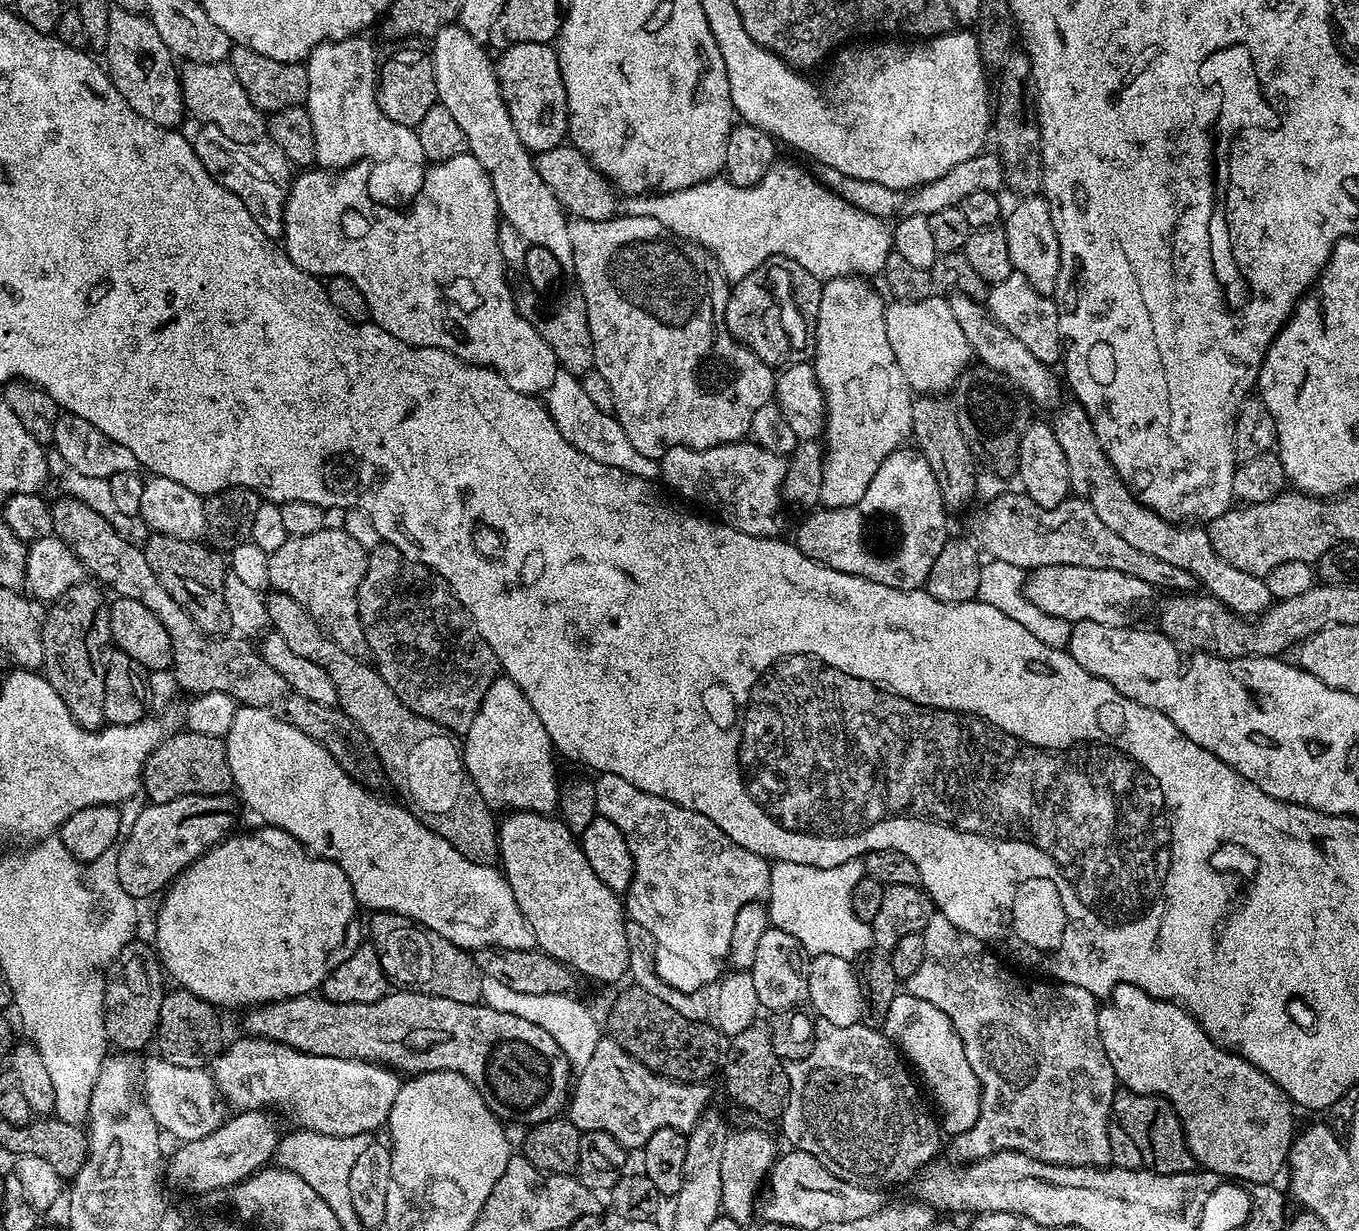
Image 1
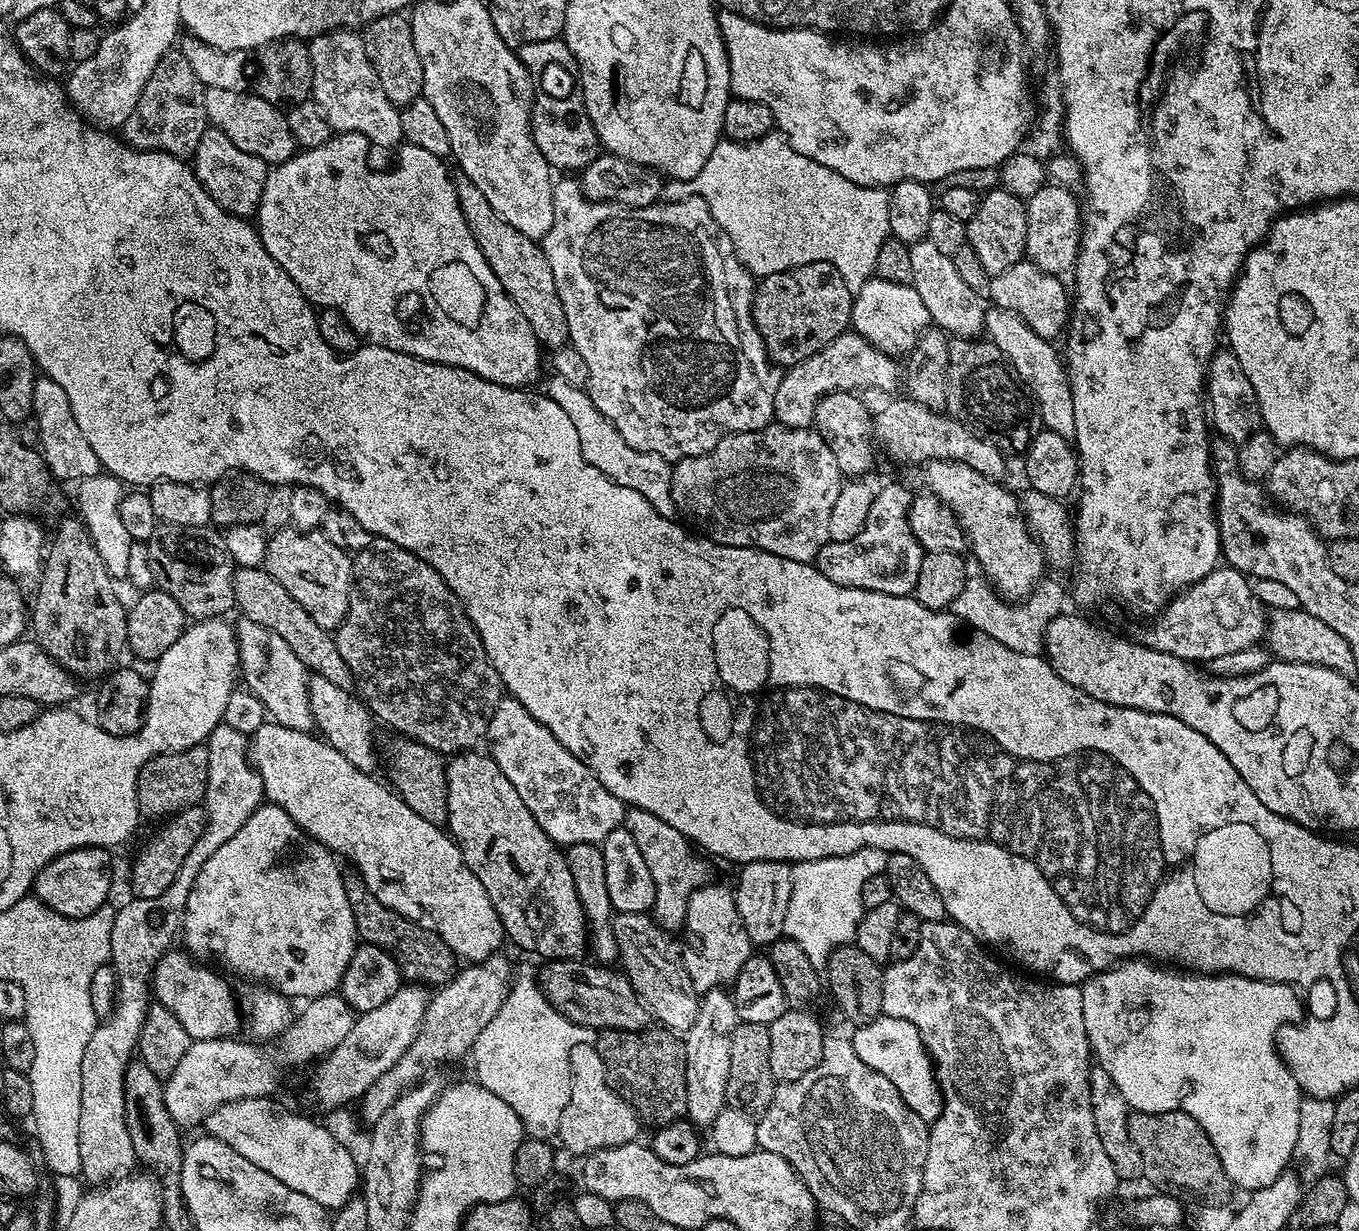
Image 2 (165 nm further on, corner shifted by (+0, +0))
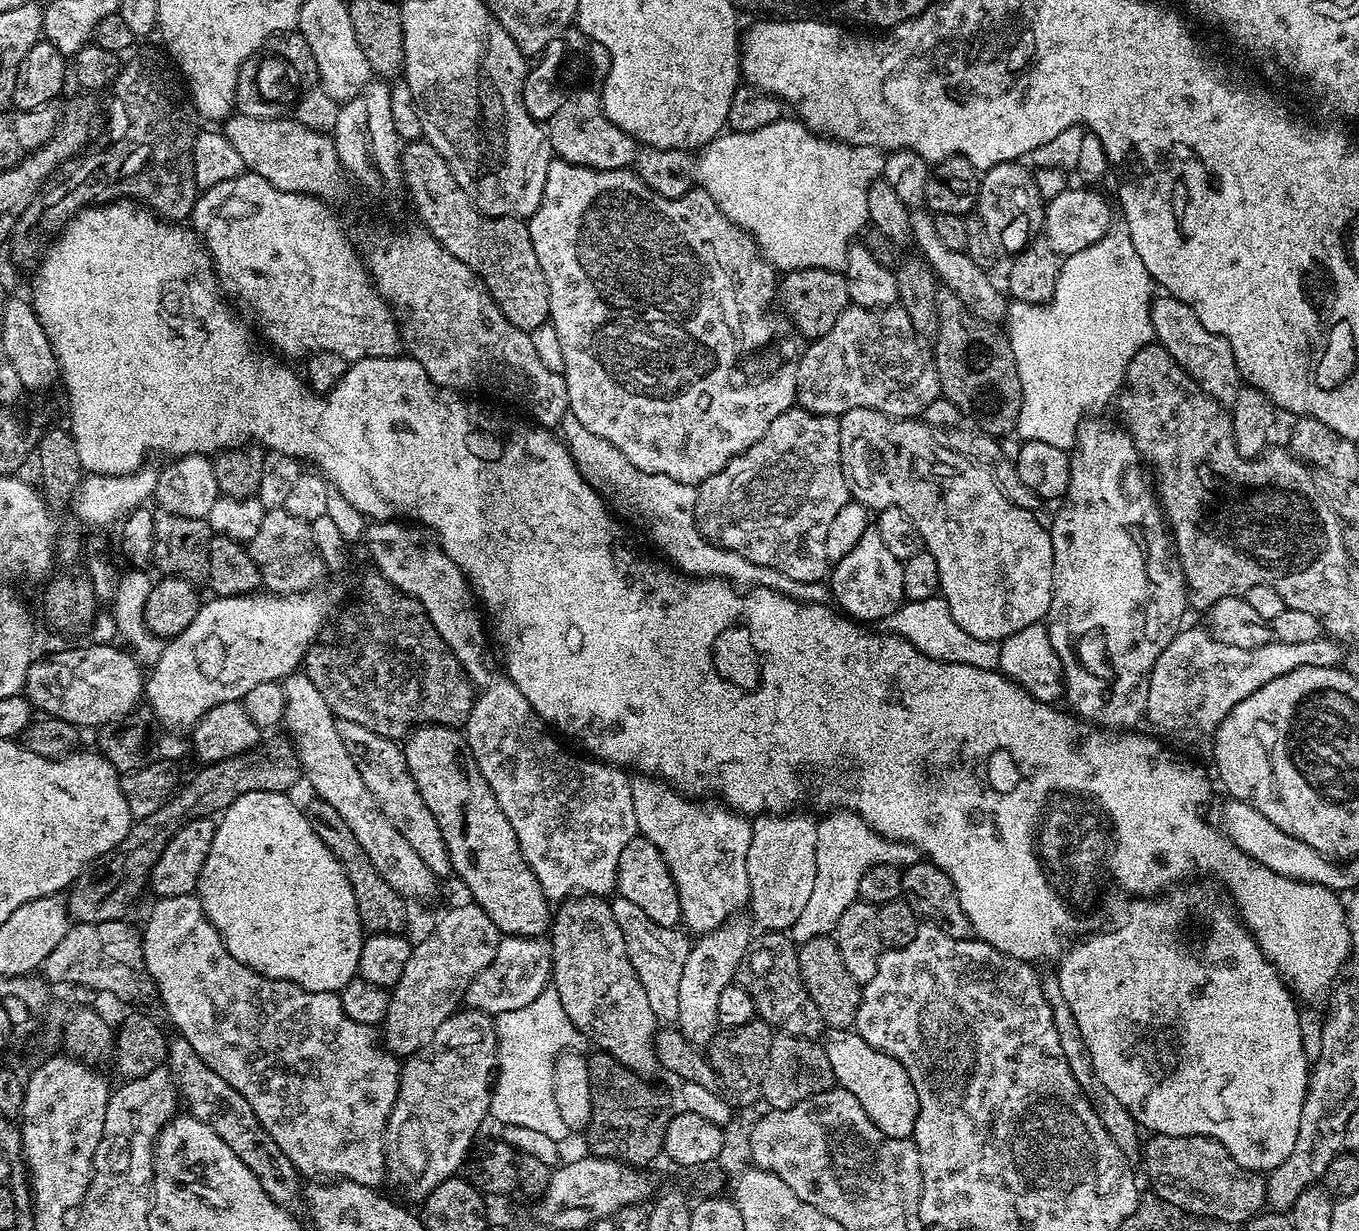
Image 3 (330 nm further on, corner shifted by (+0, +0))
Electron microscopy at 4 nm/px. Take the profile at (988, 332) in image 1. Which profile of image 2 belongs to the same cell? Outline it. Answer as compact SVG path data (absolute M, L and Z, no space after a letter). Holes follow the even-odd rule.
M919 240L910 247L910 274L911 286L918 290L922 302L928 311L929 321L935 327L951 334L956 338L976 338L985 331L984 313L986 311L981 297L976 295L966 282L962 282L958 270L954 270L954 262L951 256L942 254L938 246L929 240Z

